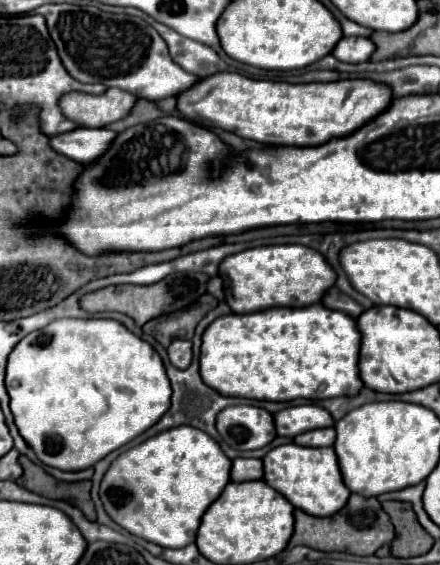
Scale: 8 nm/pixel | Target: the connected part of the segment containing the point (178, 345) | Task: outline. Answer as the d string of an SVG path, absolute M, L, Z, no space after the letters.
M174 340L170 344L170 348L168 348L168 356L170 356L170 362L176 368L180 368L180 370L188 368L190 362L192 362L192 342L188 342L188 340Z

